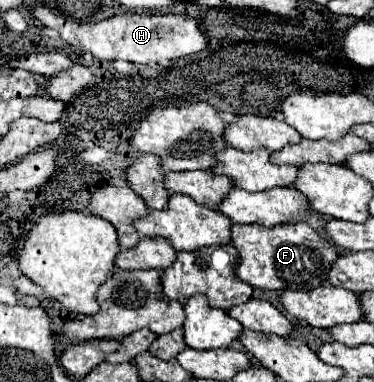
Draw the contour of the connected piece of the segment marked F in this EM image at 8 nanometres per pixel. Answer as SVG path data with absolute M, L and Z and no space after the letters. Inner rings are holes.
M292 221L280 223L274 227L260 225L232 225L232 247L238 251L238 279L260 289L312 289L318 285L328 285L326 273L328 267L336 261L336 247L320 237L308 223Z

